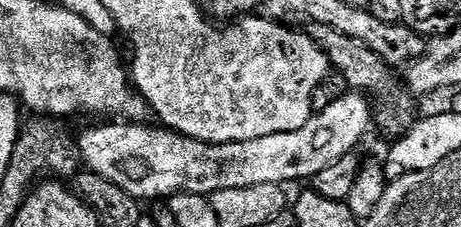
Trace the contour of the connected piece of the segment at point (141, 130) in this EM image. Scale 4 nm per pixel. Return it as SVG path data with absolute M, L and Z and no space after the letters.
M361 92L345 93L340 96L338 94L324 112L319 114L311 113L310 119L304 124L304 128L296 128L292 132L276 132L272 136L260 136L260 140L244 140L243 142L229 142L228 144L215 146L213 142L198 142L194 138L185 138L183 134L175 134L173 130L159 128L157 125L154 125L154 127L150 126L151 124L127 124L125 121L118 120L113 123L115 126L94 126L91 130L84 131L82 135L77 135L78 153L85 169L92 171L94 174L104 176L104 180L112 180L112 184L116 184L116 188L124 188L124 192L128 192L139 200L168 200L173 194L205 194L209 196L220 192L224 188L244 188L245 186L255 186L256 184L282 186L287 184L286 182L298 182L301 178L313 180L316 172L324 172L324 168L328 168L328 164L336 164L336 160L340 160L340 156L348 156L355 153L359 149L357 146L361 144L362 137L370 130L371 99Z

